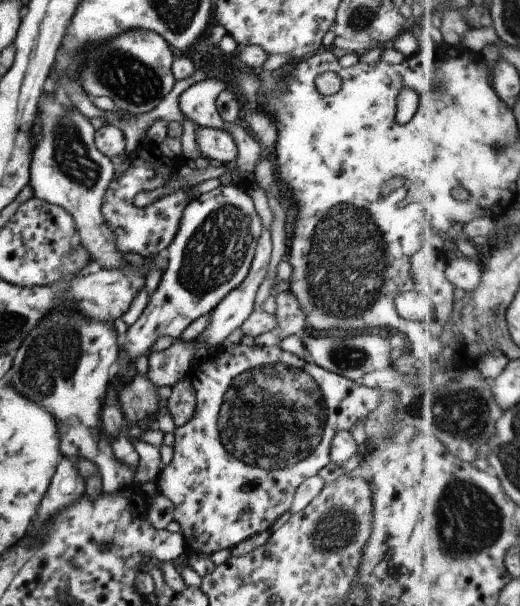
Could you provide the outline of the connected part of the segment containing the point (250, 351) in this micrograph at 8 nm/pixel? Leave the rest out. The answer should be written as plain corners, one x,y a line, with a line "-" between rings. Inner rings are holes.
239,344
232,349
221,347
215,355
208,353
206,360
194,362
187,373
186,379
195,389
197,401
195,412
189,422
176,427
173,431
176,437
173,445
174,459
168,466
162,468
156,483
159,486
159,493
166,496
174,504
173,520
181,526
181,534
185,541
187,553
202,553
209,556
220,550
230,550
244,540
258,535
264,530
270,530
274,522
292,507
298,486
301,486
308,478
316,477
320,470
331,462
330,452
333,437
339,431
353,427
358,420
366,419
387,396
380,389
367,388
360,384
360,381
352,381
344,376
326,371
316,364
300,361
300,358
281,350
278,345
260,347
259,345
242,346

